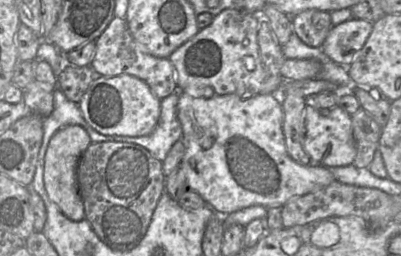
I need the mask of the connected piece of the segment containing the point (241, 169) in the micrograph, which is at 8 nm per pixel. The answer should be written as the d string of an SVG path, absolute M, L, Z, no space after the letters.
M179 91L177 115L182 126L185 153L183 168L188 189L197 192L221 216L261 205L282 208L290 200L324 188L335 181L331 171L321 165L300 165L288 154L283 133L283 108L280 93L256 94L242 98L237 94L193 97Z

